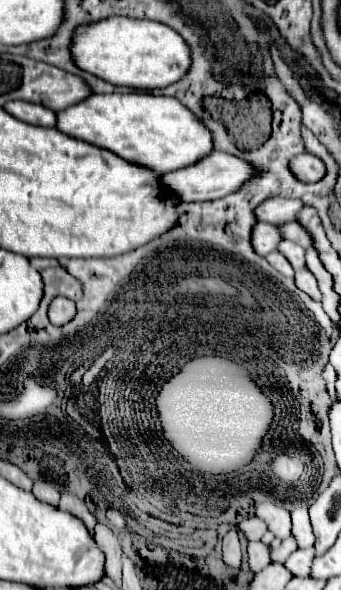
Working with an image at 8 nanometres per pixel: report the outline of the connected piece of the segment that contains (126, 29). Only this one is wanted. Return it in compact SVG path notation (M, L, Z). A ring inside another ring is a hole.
M106 17L78 27L72 35L70 55L82 71L106 83L132 89L168 87L182 79L190 67L190 49L174 29L156 21L130 17Z

